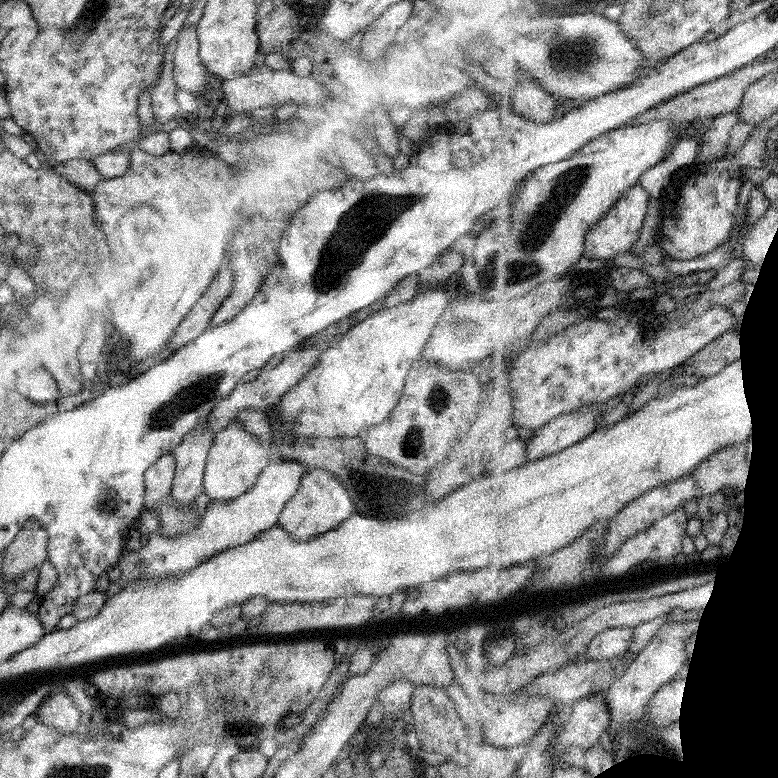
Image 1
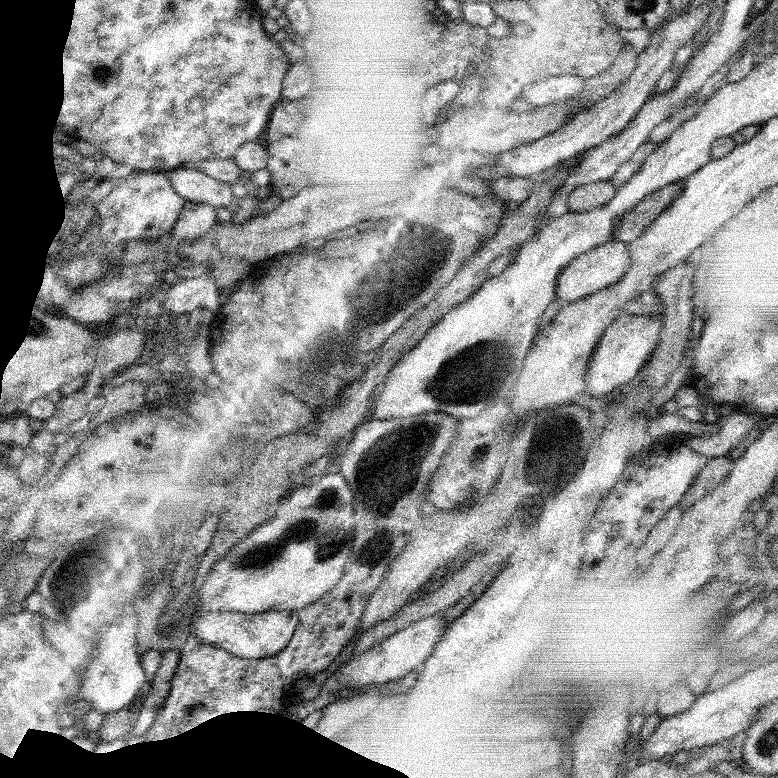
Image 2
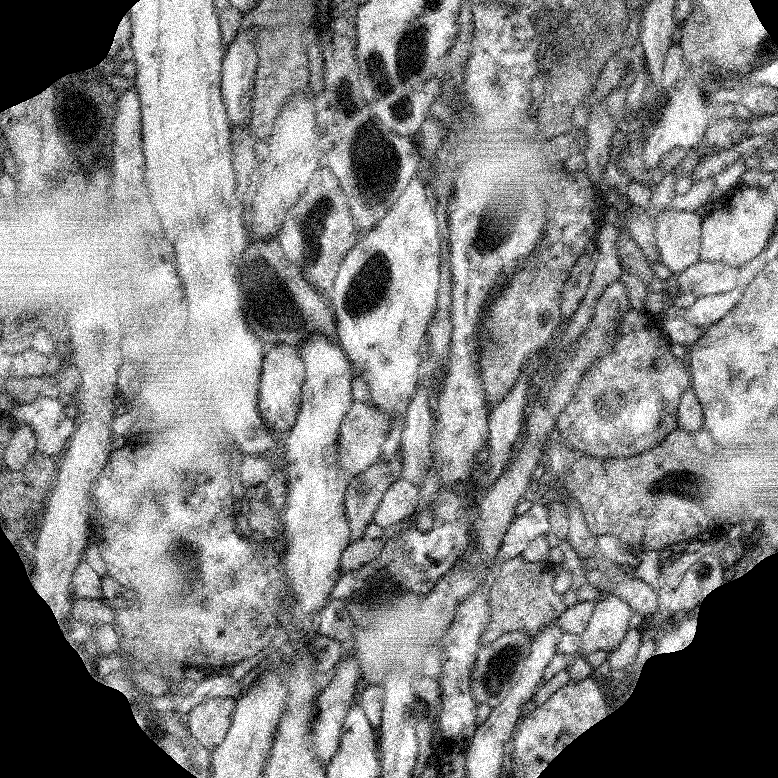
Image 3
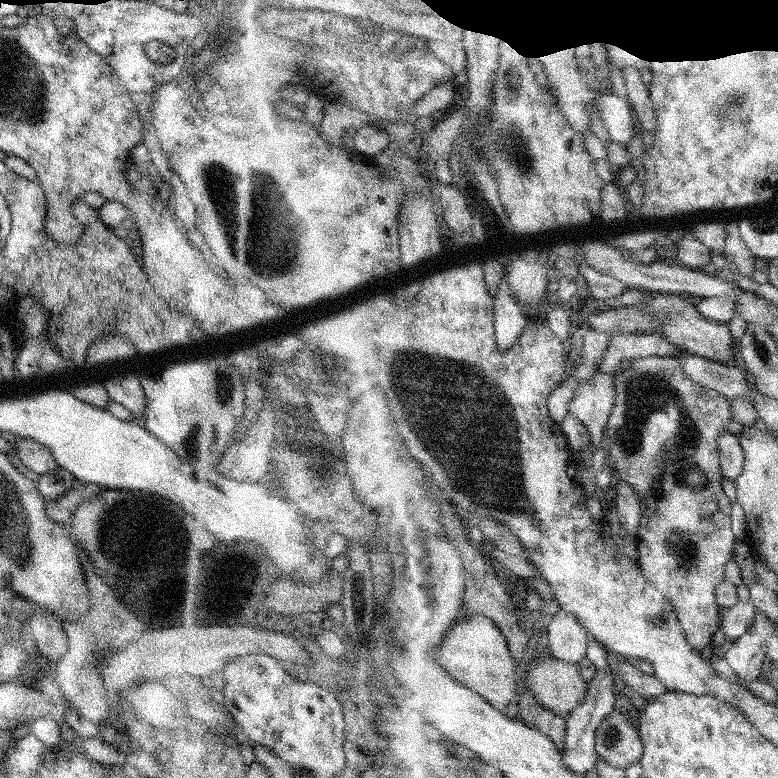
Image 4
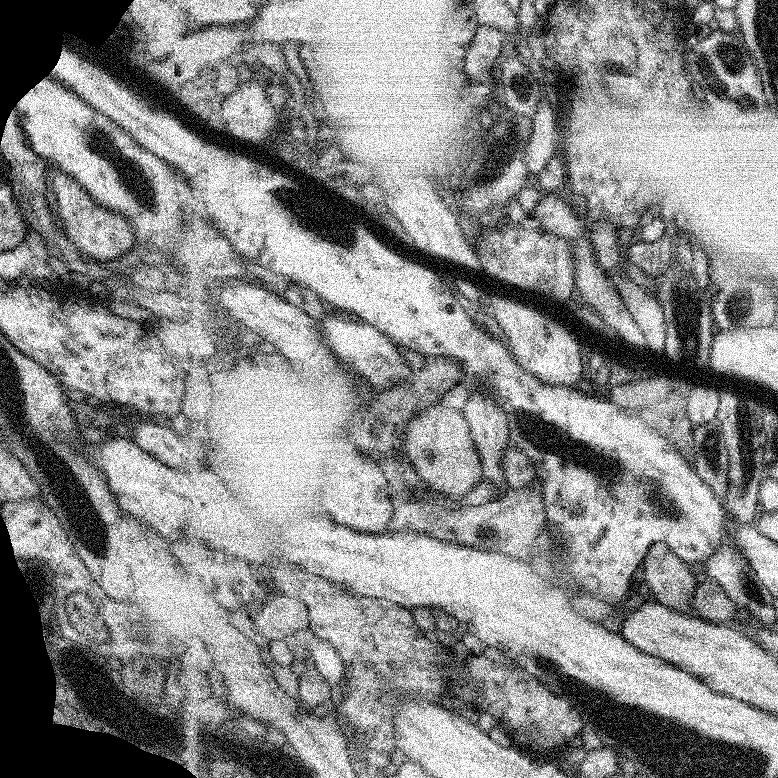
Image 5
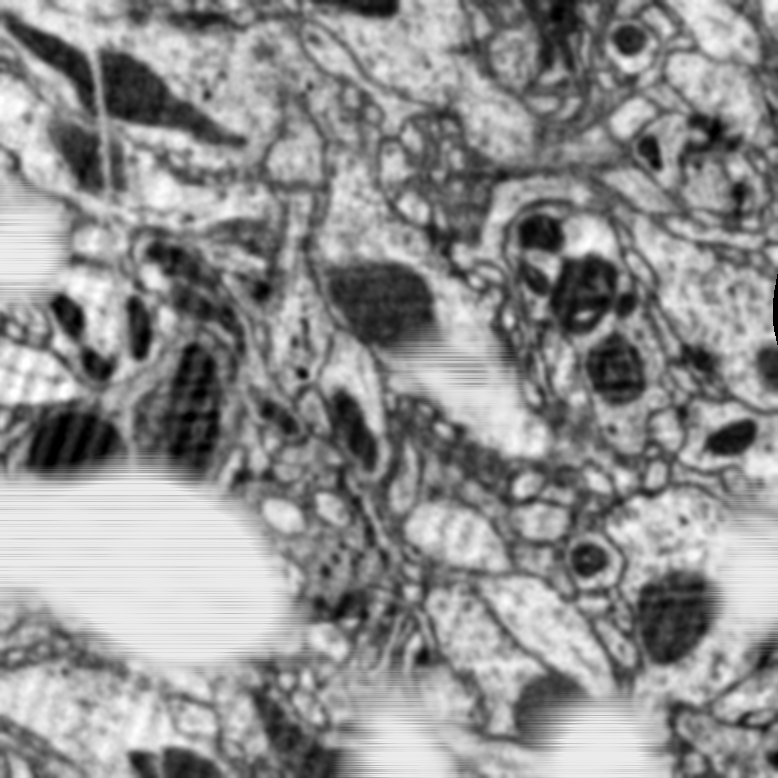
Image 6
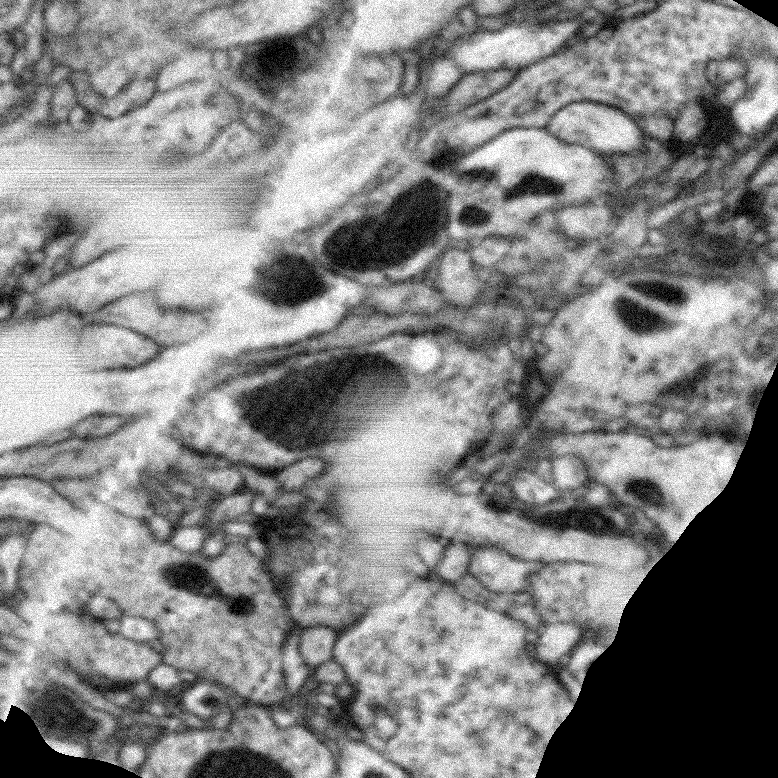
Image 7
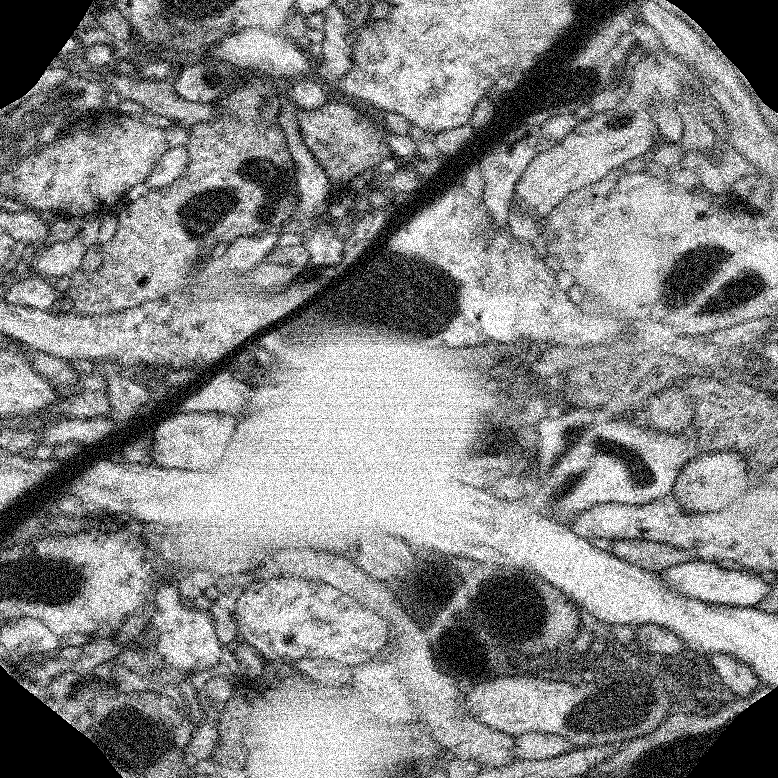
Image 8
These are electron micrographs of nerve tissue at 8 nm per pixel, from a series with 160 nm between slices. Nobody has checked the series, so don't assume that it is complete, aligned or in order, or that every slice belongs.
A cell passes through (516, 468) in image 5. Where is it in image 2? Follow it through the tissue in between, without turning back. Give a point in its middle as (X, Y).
(586, 196)

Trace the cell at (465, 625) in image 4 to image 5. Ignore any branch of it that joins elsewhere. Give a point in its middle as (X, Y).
(439, 443)

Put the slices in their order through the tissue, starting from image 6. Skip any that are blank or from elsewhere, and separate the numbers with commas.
6, 4, 8, 7, 2, 3, 1, 5

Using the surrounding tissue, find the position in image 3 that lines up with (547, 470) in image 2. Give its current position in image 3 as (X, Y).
(253, 275)

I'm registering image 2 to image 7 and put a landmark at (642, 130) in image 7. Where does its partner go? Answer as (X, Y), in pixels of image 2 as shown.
(212, 646)

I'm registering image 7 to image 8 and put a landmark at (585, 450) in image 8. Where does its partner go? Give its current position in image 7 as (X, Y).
(473, 193)

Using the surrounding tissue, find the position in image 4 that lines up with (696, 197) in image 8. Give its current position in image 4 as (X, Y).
(306, 135)

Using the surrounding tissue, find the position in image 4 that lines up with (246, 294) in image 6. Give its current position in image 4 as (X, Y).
(340, 416)

